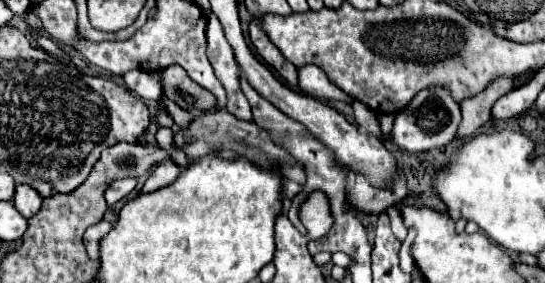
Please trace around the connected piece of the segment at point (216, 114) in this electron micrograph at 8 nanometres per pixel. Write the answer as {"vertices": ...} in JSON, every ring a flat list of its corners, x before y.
{"vertices":[[207,111,205,115,195,117,191,125,187,125,183,131,175,133,175,145,181,151,185,151,185,155,189,155,189,159,203,157,203,155,211,153,213,149,233,149,239,155,251,155,257,163,275,163,275,167,279,167,279,171,283,171,283,175,287,179,293,179,299,185,305,183,303,167,287,151,277,147,271,141,271,137,269,137,269,133,265,129,257,127,251,121,241,121,241,119,233,117,227,111]]}

